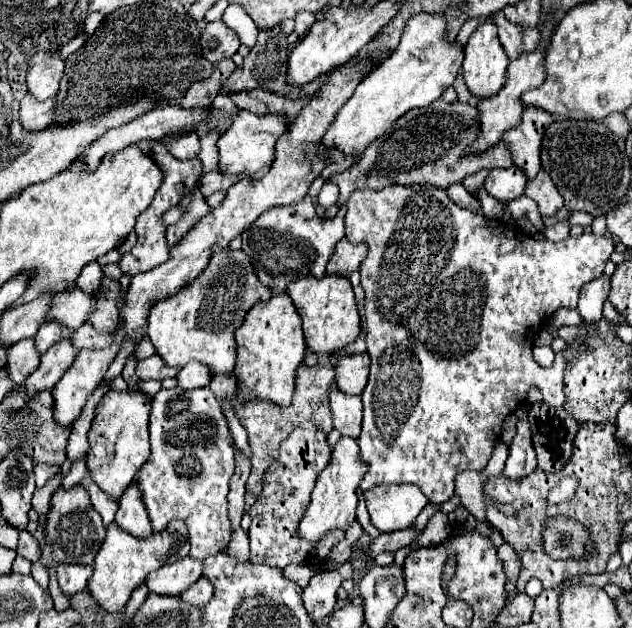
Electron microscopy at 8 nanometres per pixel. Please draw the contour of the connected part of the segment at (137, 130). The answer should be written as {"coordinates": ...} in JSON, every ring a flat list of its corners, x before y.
{"coordinates":[[180,104,156,108,156,110,148,112,148,114,144,114,142,118,136,118,136,120,132,120,132,122,120,126,120,128,108,130,100,140,96,140,94,144,90,144,80,158,86,160,88,168,92,170,92,168,96,168,96,166,100,164,102,156,108,154,108,152,118,152,118,150,122,150,122,148,126,148,126,146,132,146,132,144,138,144,138,142,142,142,142,140,162,140,162,138,170,136,170,132,182,132,182,128,196,130,196,126,204,124,204,122,210,118,210,110,212,110,212,104,206,106,206,108,190,108,190,110,188,110,188,108,182,108]]}

